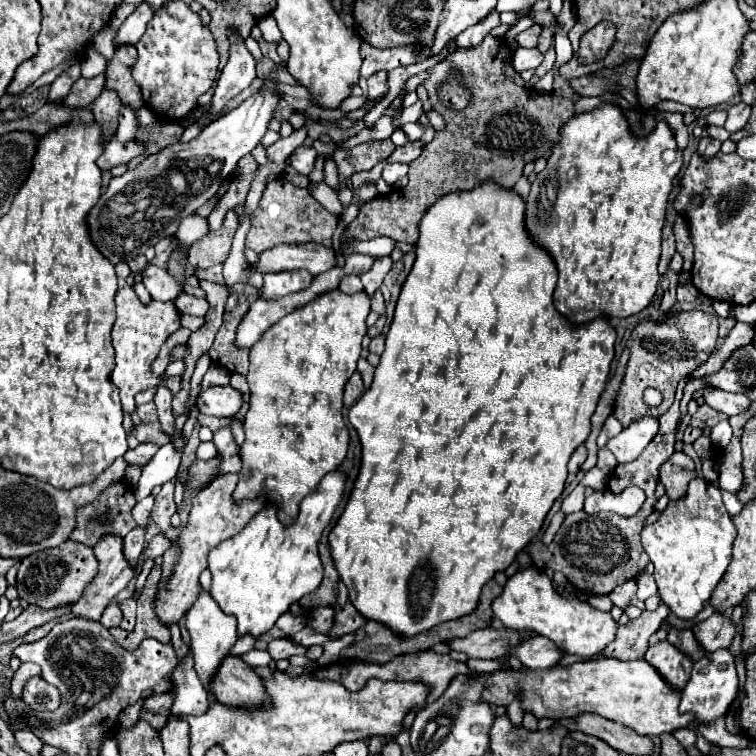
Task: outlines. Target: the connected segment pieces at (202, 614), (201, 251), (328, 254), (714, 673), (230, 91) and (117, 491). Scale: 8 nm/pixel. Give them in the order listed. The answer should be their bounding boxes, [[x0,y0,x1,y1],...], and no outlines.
[[185,591,237,701],[187,209,239,269],[247,243,335,275],[681,649,739,723],[197,27,257,127],[69,481,137,545]]

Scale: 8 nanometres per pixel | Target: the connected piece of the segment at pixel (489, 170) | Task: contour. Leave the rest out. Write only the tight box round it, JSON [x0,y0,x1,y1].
[349,35,575,243]

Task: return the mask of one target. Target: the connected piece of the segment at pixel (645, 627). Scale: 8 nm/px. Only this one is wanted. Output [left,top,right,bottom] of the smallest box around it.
[604,605,669,661]

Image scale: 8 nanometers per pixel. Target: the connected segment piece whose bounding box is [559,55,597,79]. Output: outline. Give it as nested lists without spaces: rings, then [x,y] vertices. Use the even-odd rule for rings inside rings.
[[[573,55],[571,61],[567,61],[565,65],[559,67],[559,73],[561,73],[561,77],[565,77],[565,79],[581,77],[581,75],[595,73],[595,71],[597,71],[597,63],[591,63],[591,65],[579,65],[579,63],[577,63],[577,55]]]

